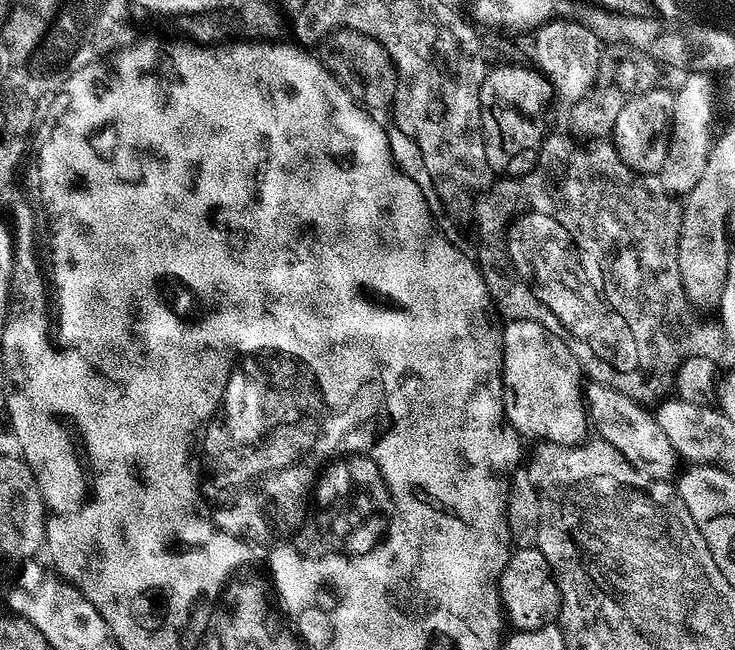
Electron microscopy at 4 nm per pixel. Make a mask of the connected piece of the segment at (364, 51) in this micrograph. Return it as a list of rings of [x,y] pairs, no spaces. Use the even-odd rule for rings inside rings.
[[[343,29],[329,39],[329,46],[322,55],[324,66],[332,73],[341,85],[361,107],[372,112],[389,109],[396,97],[397,76],[396,67],[386,50],[376,39]]]

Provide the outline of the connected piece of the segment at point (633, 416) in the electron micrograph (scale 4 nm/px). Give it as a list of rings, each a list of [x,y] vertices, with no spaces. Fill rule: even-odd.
[[[595,382],[589,385],[586,388],[586,411],[591,427],[600,431],[597,432],[599,439],[610,442],[610,446],[622,453],[626,462],[639,472],[645,472],[655,480],[668,480],[668,471],[678,464],[678,460],[670,446],[670,438],[666,438],[662,426],[658,426],[655,415],[645,405],[616,388]]]

